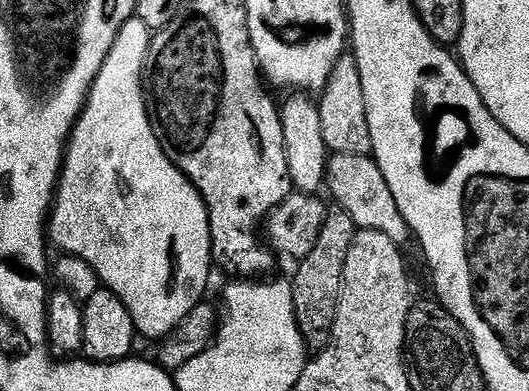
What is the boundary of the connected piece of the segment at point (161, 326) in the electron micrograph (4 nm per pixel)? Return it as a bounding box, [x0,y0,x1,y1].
[49,18,213,342]

